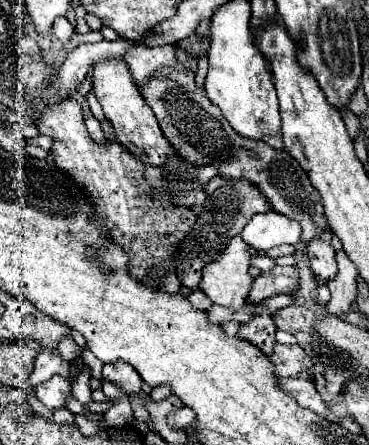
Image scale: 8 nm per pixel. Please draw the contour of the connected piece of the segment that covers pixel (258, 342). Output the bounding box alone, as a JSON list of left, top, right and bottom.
[238,304,276,354]

